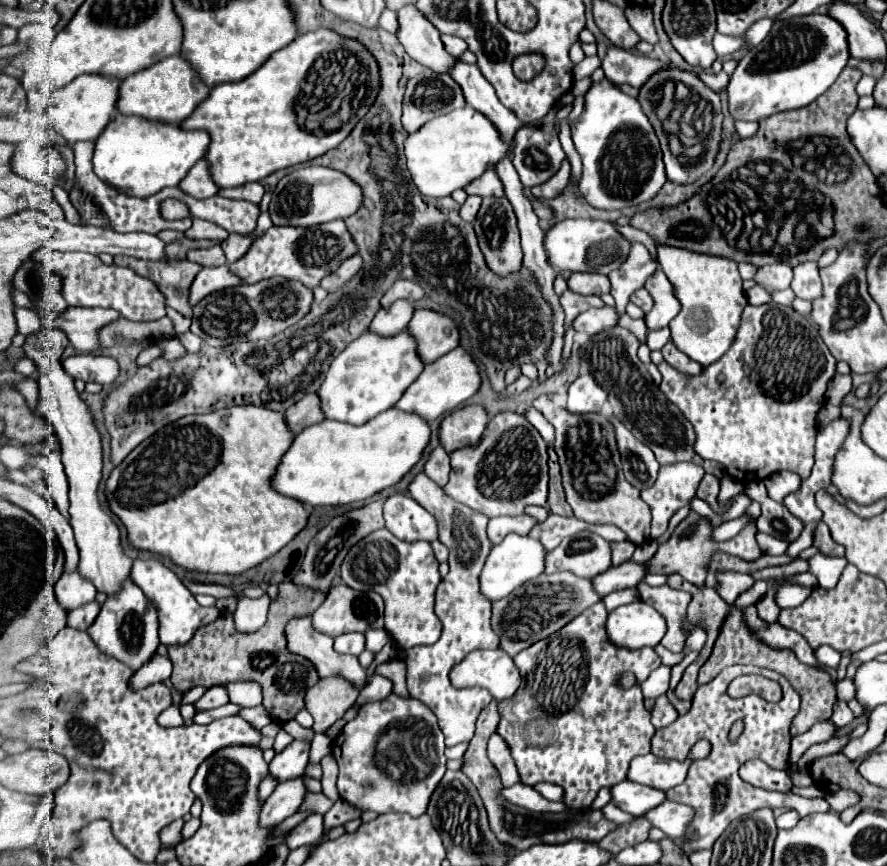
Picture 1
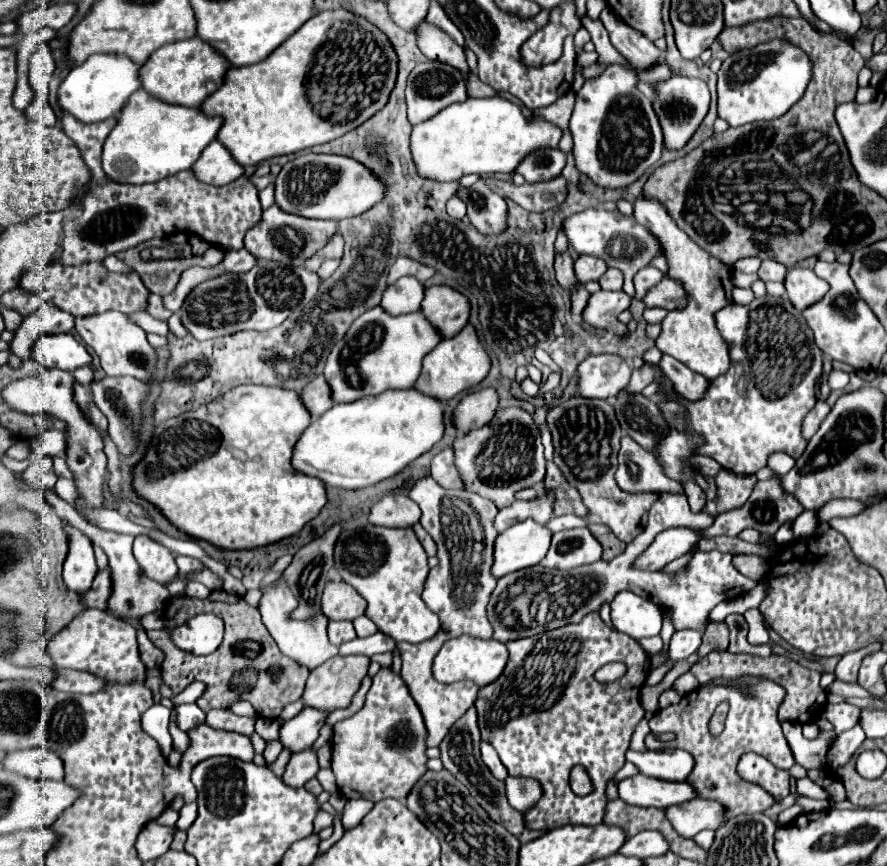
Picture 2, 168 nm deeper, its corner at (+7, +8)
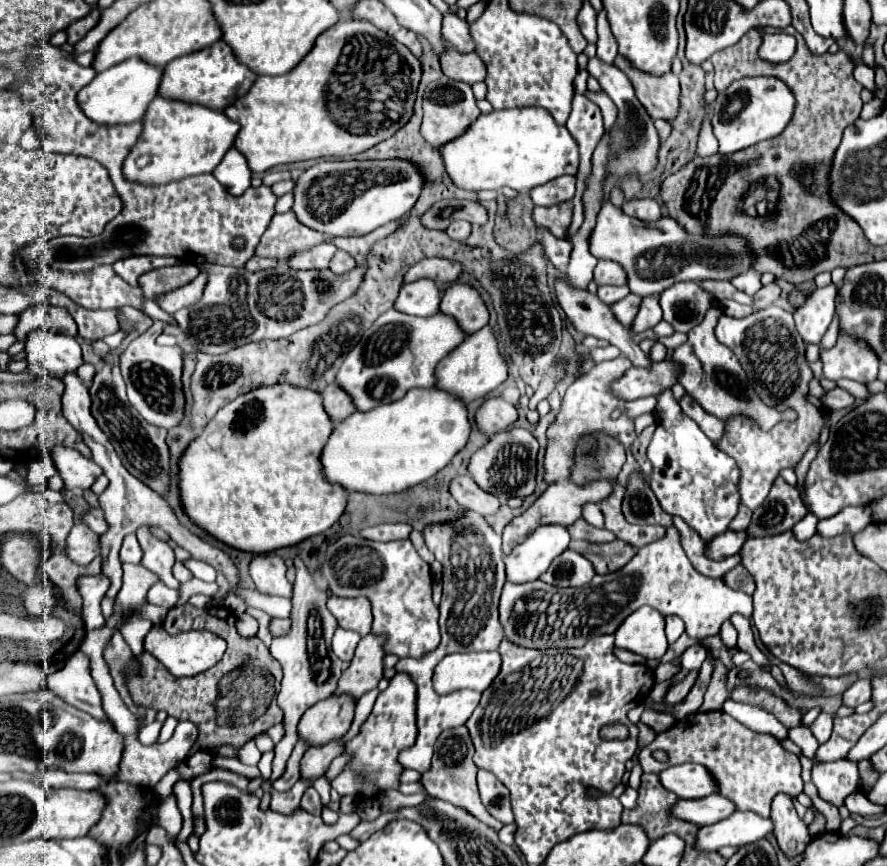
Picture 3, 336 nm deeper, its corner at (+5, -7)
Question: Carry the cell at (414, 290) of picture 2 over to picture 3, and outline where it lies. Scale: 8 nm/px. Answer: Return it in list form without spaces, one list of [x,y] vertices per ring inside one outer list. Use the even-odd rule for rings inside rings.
[[[418,279],[402,285],[394,309],[406,315],[432,317],[440,311],[440,297],[442,291],[438,283],[432,283],[432,279]]]

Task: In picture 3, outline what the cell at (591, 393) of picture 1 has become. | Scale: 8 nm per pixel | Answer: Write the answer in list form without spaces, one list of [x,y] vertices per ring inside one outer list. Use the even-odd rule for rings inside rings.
[[[658,361],[652,363],[650,369],[632,367],[622,379],[612,385],[612,391],[620,397],[620,401],[632,401],[648,395],[656,397],[658,391],[666,391],[666,387],[672,389],[672,385],[678,383],[678,371],[680,365],[674,361]]]

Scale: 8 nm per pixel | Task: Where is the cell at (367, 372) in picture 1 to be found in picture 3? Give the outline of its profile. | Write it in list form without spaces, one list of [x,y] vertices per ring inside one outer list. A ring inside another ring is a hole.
[[[390,309],[374,321],[360,343],[346,355],[336,379],[352,395],[358,411],[368,411],[376,405],[402,399],[412,387],[432,387],[436,383],[436,365],[464,339],[466,333],[446,313],[424,319]]]

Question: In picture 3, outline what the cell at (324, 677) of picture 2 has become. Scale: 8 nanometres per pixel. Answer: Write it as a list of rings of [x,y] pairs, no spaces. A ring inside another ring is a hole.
[[[374,633],[360,639],[350,667],[340,677],[336,695],[342,691],[360,697],[366,691],[378,687],[378,681],[384,677],[384,641],[386,637]]]

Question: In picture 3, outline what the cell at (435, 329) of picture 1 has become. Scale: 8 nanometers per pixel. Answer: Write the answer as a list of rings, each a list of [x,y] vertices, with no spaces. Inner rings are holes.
[[[452,283],[444,291],[440,311],[452,315],[466,335],[472,335],[488,323],[488,309],[484,299],[472,285],[466,283]]]

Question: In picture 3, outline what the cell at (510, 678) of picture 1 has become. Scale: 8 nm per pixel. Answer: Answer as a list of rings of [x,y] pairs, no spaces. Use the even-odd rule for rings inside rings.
[[[498,651],[448,655],[434,669],[434,689],[438,693],[452,693],[458,689],[482,693],[498,675],[500,663]]]

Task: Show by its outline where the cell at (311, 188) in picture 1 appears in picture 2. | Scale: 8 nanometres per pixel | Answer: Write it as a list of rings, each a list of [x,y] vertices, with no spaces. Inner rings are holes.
[[[312,152],[284,164],[276,176],[274,188],[276,206],[284,212],[292,212],[304,218],[352,218],[372,208],[384,196],[384,184],[378,182],[360,162],[338,154]]]

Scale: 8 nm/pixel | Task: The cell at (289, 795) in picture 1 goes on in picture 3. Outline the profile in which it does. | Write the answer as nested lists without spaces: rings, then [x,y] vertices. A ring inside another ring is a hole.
[[[334,739],[332,743],[324,743],[324,745],[314,745],[306,751],[304,759],[302,759],[302,777],[320,777],[326,773],[326,769],[330,767],[332,759],[344,753],[344,741]]]

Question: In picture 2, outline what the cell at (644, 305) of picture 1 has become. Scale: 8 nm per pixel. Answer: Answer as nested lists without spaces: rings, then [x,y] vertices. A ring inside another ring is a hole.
[[[664,276],[660,284],[656,284],[654,288],[650,288],[642,300],[648,308],[666,308],[666,310],[672,310],[672,308],[680,308],[686,304],[686,294],[682,290],[682,284]]]

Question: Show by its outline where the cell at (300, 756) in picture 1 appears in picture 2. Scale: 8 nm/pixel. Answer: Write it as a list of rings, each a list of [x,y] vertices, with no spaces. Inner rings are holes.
[[[304,708],[298,716],[280,726],[282,746],[288,748],[292,754],[310,748],[318,738],[320,728],[324,726],[324,718],[326,718],[324,712],[318,712],[314,708]]]

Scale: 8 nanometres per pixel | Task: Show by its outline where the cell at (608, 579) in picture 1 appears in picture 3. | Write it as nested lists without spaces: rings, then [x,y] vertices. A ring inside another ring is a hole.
[[[726,531],[714,537],[712,543],[706,545],[704,553],[708,559],[716,559],[716,561],[726,559],[730,555],[736,555],[742,549],[742,545],[746,543],[746,537],[748,537],[746,531]]]

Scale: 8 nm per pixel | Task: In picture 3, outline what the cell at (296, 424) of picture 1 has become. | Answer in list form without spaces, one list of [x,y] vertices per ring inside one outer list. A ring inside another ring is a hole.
[[[330,383],[324,391],[324,407],[326,407],[326,413],[330,415],[330,419],[334,423],[338,421],[344,421],[348,415],[352,415],[356,411],[350,395],[346,395],[346,391],[342,391],[342,387],[338,387],[338,383]]]

